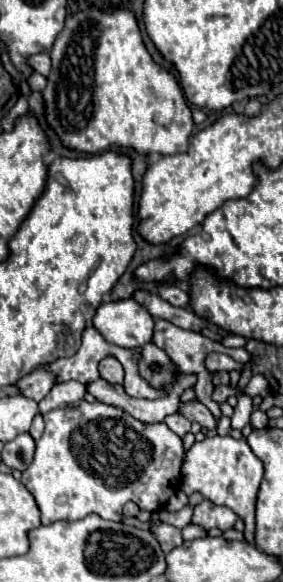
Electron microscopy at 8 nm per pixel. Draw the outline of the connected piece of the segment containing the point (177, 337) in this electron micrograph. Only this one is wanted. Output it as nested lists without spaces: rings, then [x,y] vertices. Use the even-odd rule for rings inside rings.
[[[158,319],[156,321],[156,331],[154,331],[154,345],[160,347],[162,351],[166,351],[166,355],[178,365],[178,369],[182,373],[196,373],[196,385],[194,385],[194,393],[196,393],[196,399],[202,401],[216,417],[220,417],[220,407],[212,401],[212,391],[214,391],[214,385],[212,385],[212,373],[206,369],[204,365],[204,359],[206,355],[210,355],[212,351],[220,351],[220,353],[226,353],[232,357],[236,362],[246,363],[251,357],[245,348],[227,348],[222,343],[216,343],[208,337],[204,337],[202,333],[196,333],[196,331],[186,331],[186,329],[180,329],[176,325],[172,325],[170,321],[164,321],[164,319]]]

